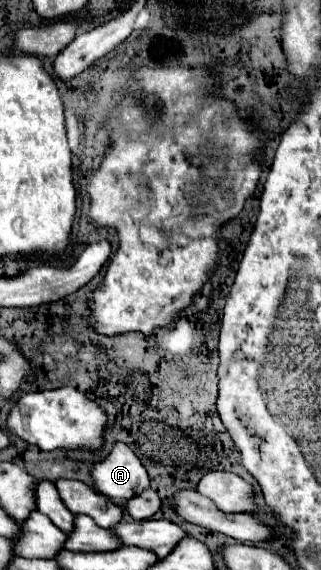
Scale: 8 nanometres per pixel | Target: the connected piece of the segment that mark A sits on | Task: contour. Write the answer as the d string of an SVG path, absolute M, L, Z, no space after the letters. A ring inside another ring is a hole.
M117 442L109 456L93 466L97 490L113 502L127 502L149 488L149 476L137 454L123 442Z

